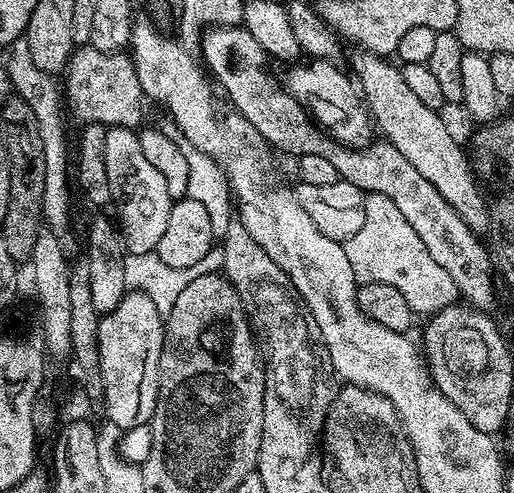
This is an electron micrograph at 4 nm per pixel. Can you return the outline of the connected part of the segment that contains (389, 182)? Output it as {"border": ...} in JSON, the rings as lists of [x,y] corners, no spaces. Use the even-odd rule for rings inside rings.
{"border":[[[243,26],[206,28],[201,34],[199,56],[208,75],[219,86],[221,83],[229,95],[233,103],[230,105],[239,115],[247,118],[255,130],[259,130],[270,149],[290,152],[293,158],[300,158],[303,154],[323,154],[327,162],[333,163],[340,179],[351,182],[351,186],[359,186],[366,194],[378,192],[391,198],[391,202],[399,206],[403,218],[411,222],[415,234],[423,238],[423,246],[427,246],[431,258],[435,258],[435,262],[439,262],[439,266],[451,274],[460,299],[474,308],[491,309],[497,300],[493,293],[495,267],[482,237],[469,228],[447,198],[443,198],[443,194],[439,194],[439,190],[427,178],[423,178],[423,174],[419,174],[419,170],[415,170],[415,166],[411,166],[411,162],[407,162],[407,158],[403,158],[395,146],[384,138],[377,138],[364,148],[347,148],[327,138],[305,107],[269,73],[270,55]]]}

